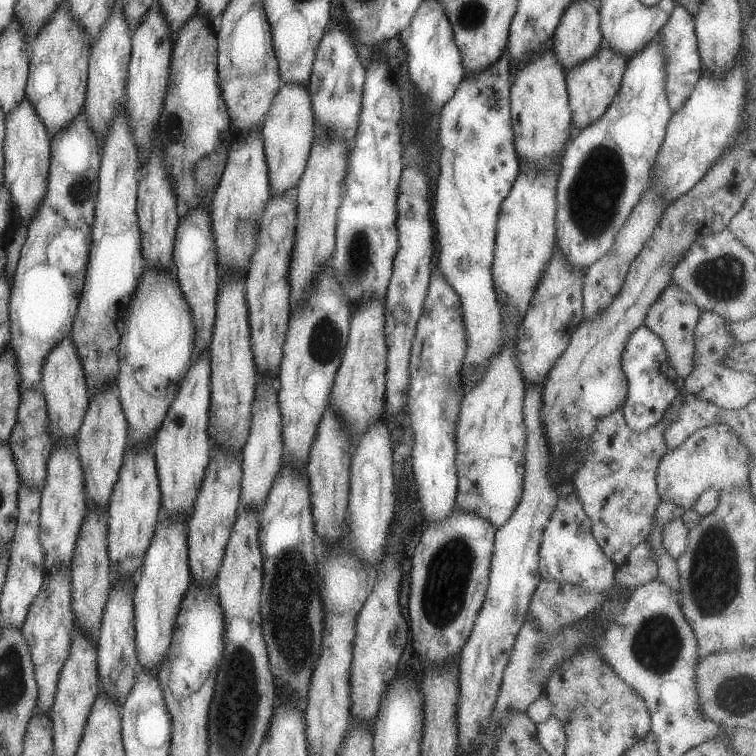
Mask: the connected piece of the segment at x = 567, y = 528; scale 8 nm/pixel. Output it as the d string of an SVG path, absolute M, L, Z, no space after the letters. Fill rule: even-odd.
M575 493L571 496L558 496L551 518L545 524L541 544L537 550L538 572L542 580L573 584L594 592L606 592L615 586L613 562L601 553L589 526L589 520Z

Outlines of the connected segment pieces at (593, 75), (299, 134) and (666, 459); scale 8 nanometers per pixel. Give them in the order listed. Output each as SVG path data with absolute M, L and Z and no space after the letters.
M601 44L591 58L581 60L581 64L577 64L577 66L573 66L566 71L565 81L568 108L571 112L571 126L578 129L585 128L587 124L591 124L593 120L597 120L601 116L605 108L609 106L609 102L613 100L617 88L619 88L625 66L625 56L621 56L621 54L617 54L611 48Z
M290 83L279 86L261 126L260 136L269 172L269 195L277 196L285 190L294 191L305 169L315 132L315 116L306 84Z
M715 424L689 434L677 448L661 456L655 472L655 486L660 500L669 500L688 510L693 507L697 496L707 488L717 491L723 488L745 488L748 486L748 473L747 448L727 426Z

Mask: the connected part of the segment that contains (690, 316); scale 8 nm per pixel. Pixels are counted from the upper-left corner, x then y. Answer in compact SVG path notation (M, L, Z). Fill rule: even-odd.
M668 284L657 296L655 302L649 306L643 320L642 326L649 328L651 332L655 332L655 336L661 338L661 342L665 344L665 350L667 350L669 364L673 364L673 368L683 379L691 372L695 344L695 334L693 332L699 316L700 311L693 304L691 296L685 294L681 288L677 288L675 284Z

